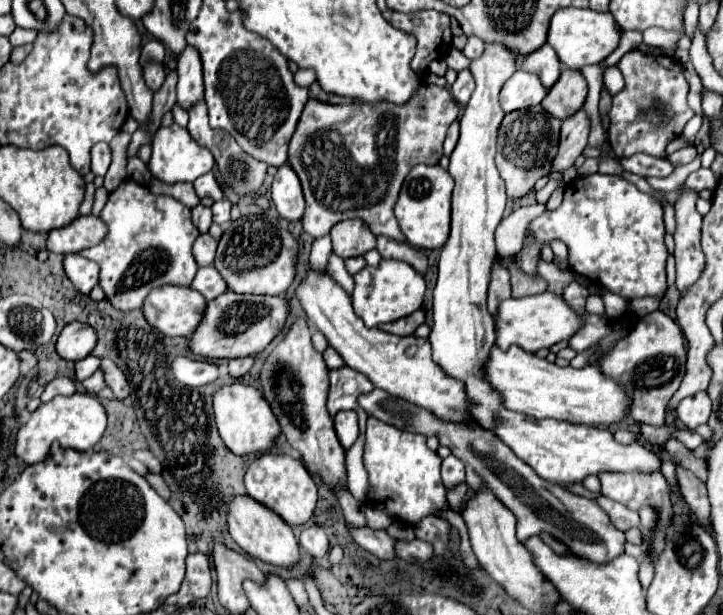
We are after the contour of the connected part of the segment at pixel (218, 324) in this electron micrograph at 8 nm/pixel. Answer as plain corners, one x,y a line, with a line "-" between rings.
225,292
207,304
207,312
199,328
191,336
191,352
199,358
239,358
255,356
269,346
269,342
281,334
289,314
289,302
279,296
263,294
237,294

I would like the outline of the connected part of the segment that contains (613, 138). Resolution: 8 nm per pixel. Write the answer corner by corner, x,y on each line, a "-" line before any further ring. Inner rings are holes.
629,50
617,68
625,78
625,88
613,96
609,110
609,142
619,158
643,152
649,156
665,158
665,146
683,132
683,126
695,116
687,104
689,84
683,76
681,64
673,56
643,54

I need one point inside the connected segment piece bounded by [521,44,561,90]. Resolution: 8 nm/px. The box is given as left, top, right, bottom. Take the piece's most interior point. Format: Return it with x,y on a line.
544,62

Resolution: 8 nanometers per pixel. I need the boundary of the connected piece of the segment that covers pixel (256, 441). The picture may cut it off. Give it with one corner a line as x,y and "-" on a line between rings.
227,384
213,394
213,416
221,440
233,454
267,452
273,440
279,436
279,422
271,412
261,390
245,384

